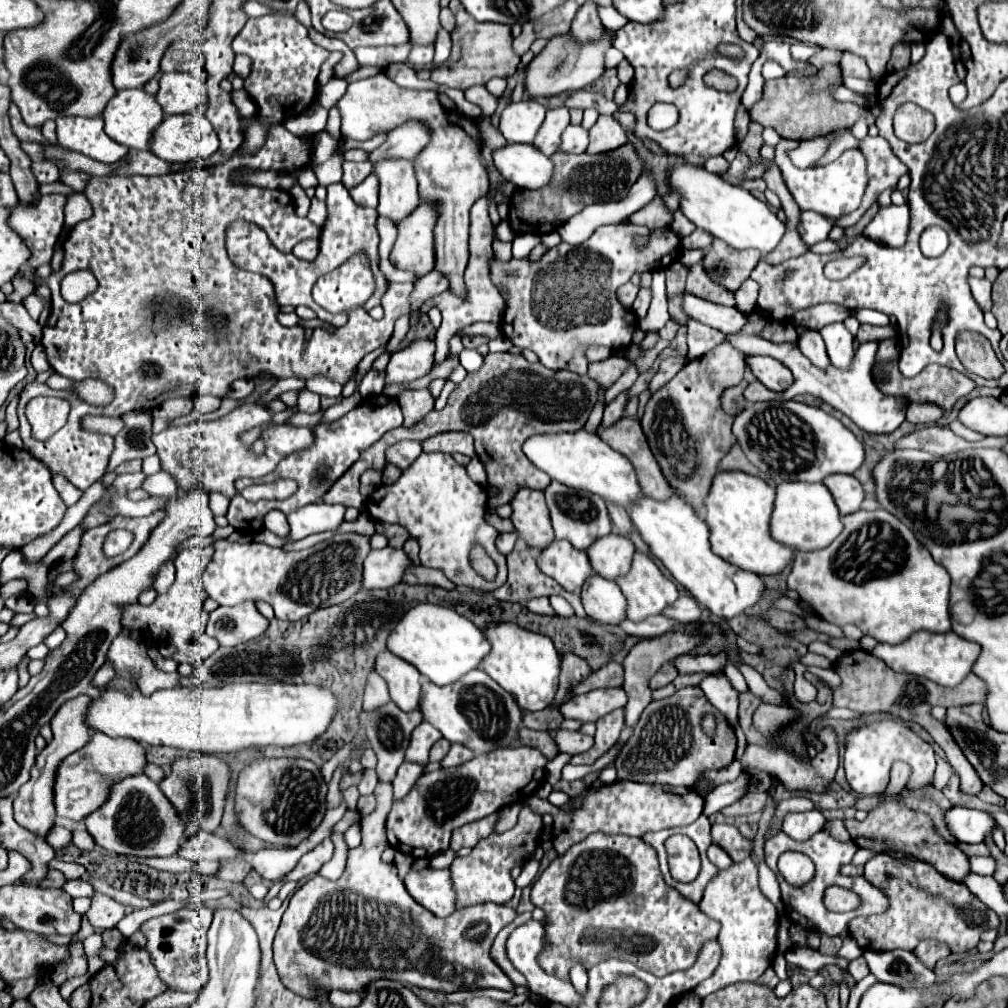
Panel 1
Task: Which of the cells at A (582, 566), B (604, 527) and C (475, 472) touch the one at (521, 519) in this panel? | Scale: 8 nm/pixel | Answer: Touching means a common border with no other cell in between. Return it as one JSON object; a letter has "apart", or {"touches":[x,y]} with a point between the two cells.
{"A":{"touches":[548,545]},"B":{"touches":[550,515]},"C":"apart"}

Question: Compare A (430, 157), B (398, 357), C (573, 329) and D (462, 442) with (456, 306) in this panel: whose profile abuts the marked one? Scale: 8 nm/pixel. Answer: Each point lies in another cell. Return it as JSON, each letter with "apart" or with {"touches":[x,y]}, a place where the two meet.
{"A":{"touches":[468,250]},"B":{"touches":[435,351]},"C":{"touches":[490,275]},"D":"apart"}

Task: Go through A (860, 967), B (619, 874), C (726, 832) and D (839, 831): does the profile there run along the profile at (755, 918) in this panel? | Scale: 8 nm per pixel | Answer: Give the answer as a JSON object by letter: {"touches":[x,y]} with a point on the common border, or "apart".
{"A":"apart","B":{"touches":[710,918]},"C":{"touches":[742,861]},"D":"apart"}

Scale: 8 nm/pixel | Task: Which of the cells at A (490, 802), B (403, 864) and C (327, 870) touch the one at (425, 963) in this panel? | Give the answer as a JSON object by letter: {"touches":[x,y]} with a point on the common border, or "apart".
{"A":{"touches":[385,824]},"B":{"touches":[397,872]},"C":{"touches":[342,871]}}

